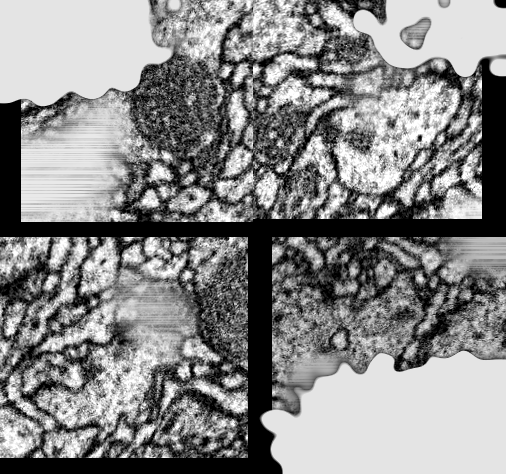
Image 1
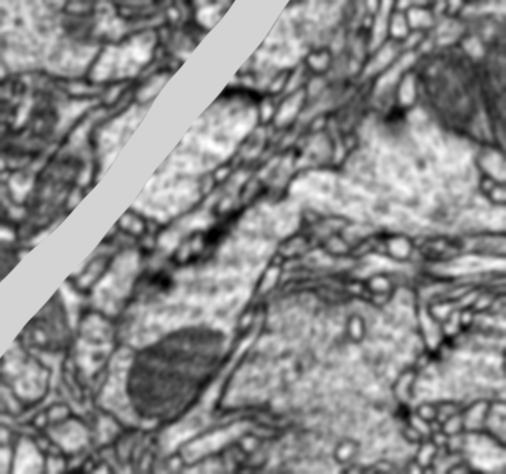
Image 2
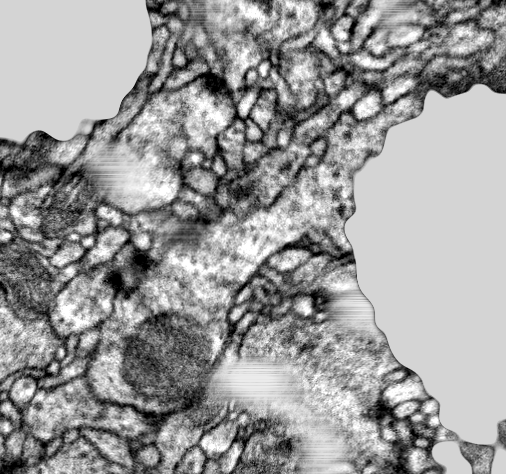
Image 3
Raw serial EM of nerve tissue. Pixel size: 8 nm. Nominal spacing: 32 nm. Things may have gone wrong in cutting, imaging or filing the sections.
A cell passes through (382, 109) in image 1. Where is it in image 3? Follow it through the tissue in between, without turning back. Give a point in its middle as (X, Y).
(198, 112)

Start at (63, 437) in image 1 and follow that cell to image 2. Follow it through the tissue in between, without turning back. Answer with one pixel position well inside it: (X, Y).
(327, 227)

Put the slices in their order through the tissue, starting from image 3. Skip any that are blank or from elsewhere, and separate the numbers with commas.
3, 2, 1

